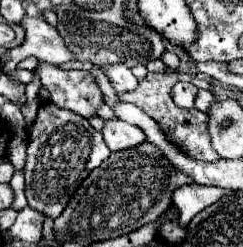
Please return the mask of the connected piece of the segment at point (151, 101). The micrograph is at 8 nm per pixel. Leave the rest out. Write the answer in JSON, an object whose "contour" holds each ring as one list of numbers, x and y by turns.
{"contour":[[168,70,168,72,148,72,146,78,142,78,138,82,138,86,130,92,122,92,118,94,120,100,130,102,138,108,142,108,150,118,154,118,162,130,174,138,172,142,178,144,190,158,194,160,202,160,202,162,216,162,220,156,214,152,214,148,210,146,210,134,208,134,208,114,200,112,200,110,182,110,178,108,172,98,170,98,170,90,172,86,178,82,178,70]]}

